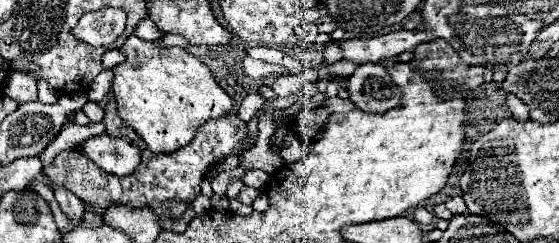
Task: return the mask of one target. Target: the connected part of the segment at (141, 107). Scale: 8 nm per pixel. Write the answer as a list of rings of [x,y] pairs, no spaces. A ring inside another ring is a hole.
[[[132,34],[120,50],[126,54],[126,60],[114,68],[114,80],[112,80],[112,92],[118,102],[118,116],[138,132],[138,136],[152,152],[156,154],[176,152],[186,144],[190,144],[198,126],[202,126],[204,122],[234,114],[236,106],[234,100],[216,84],[208,66],[202,64],[196,56],[188,54],[184,48],[160,50],[156,48],[154,42],[144,42],[136,34]]]

